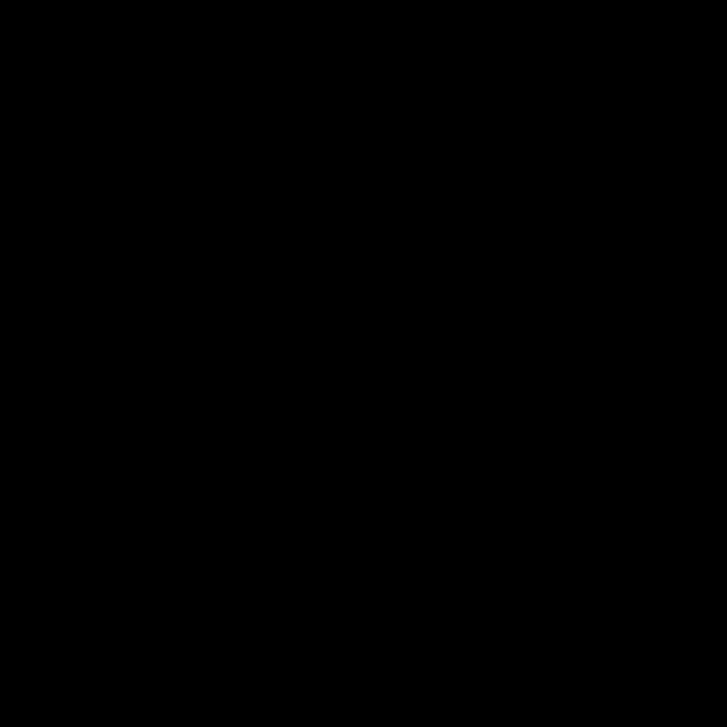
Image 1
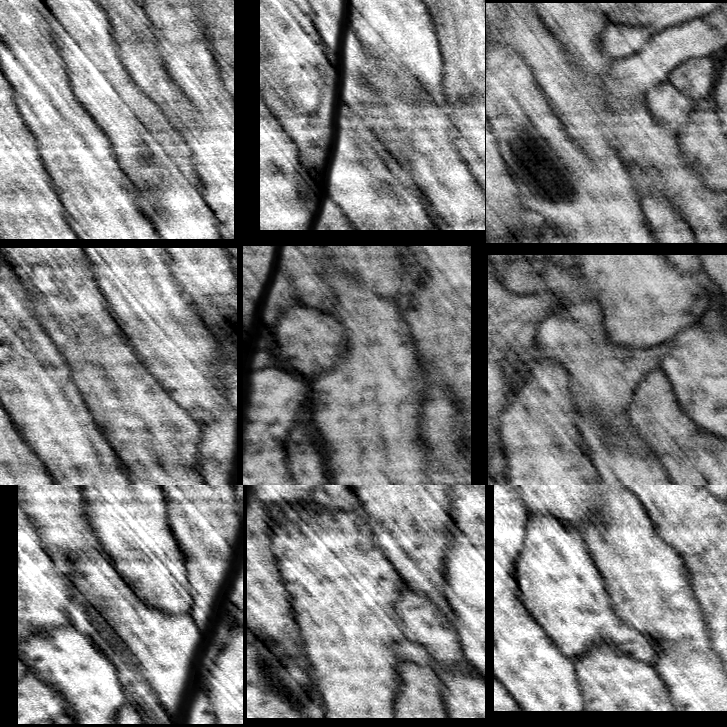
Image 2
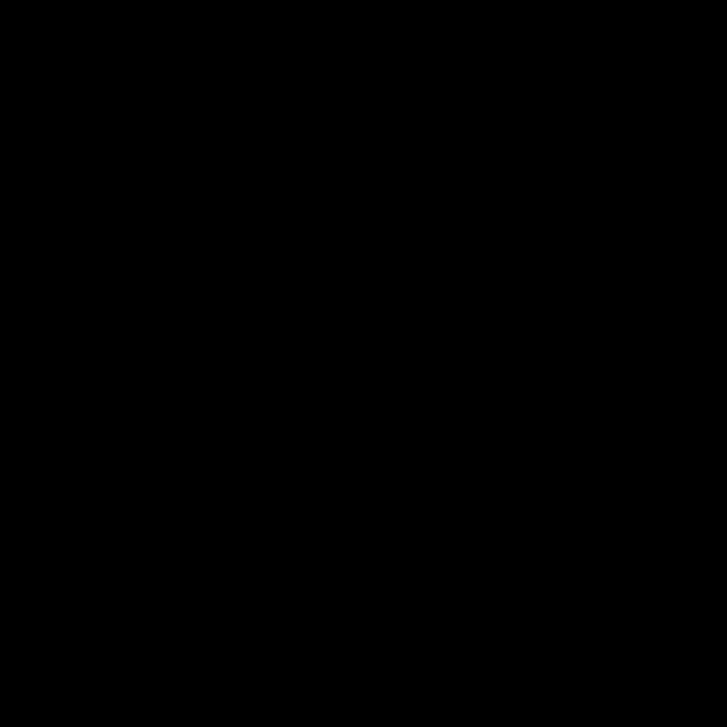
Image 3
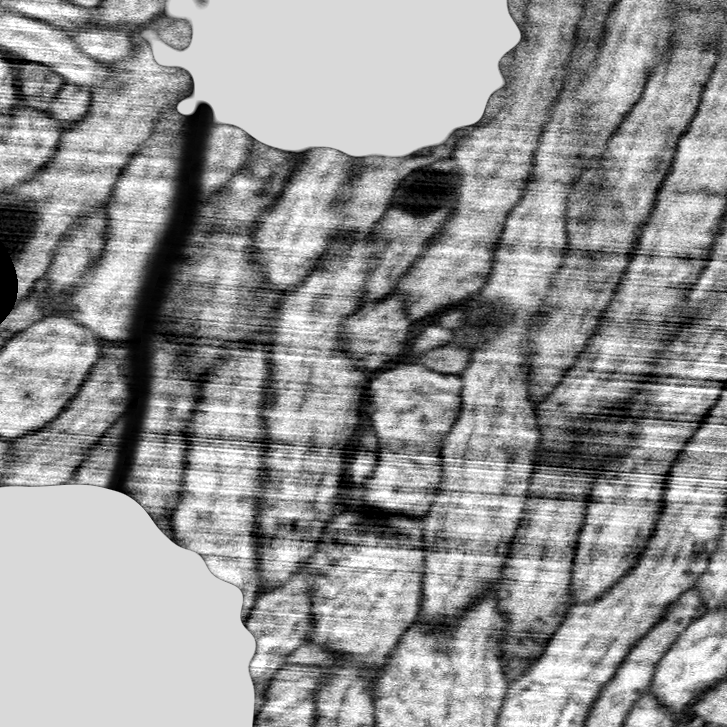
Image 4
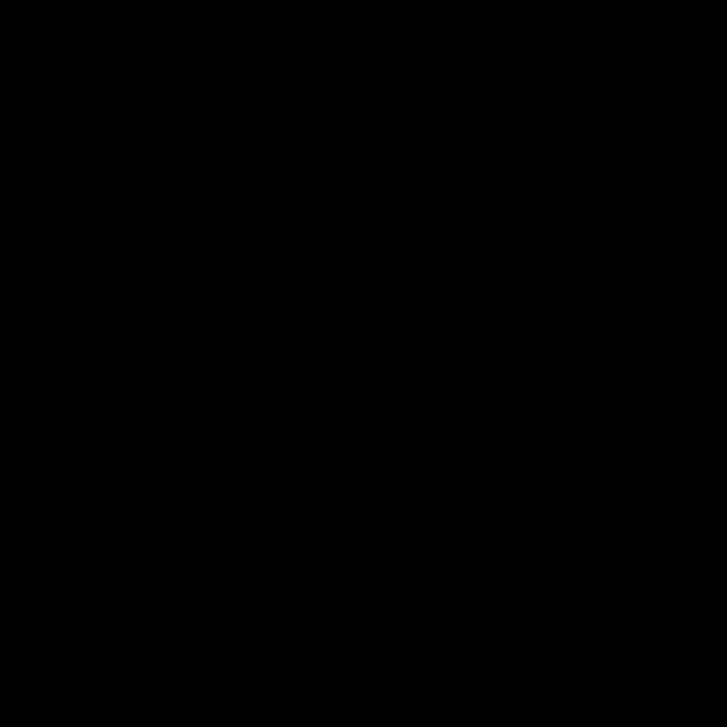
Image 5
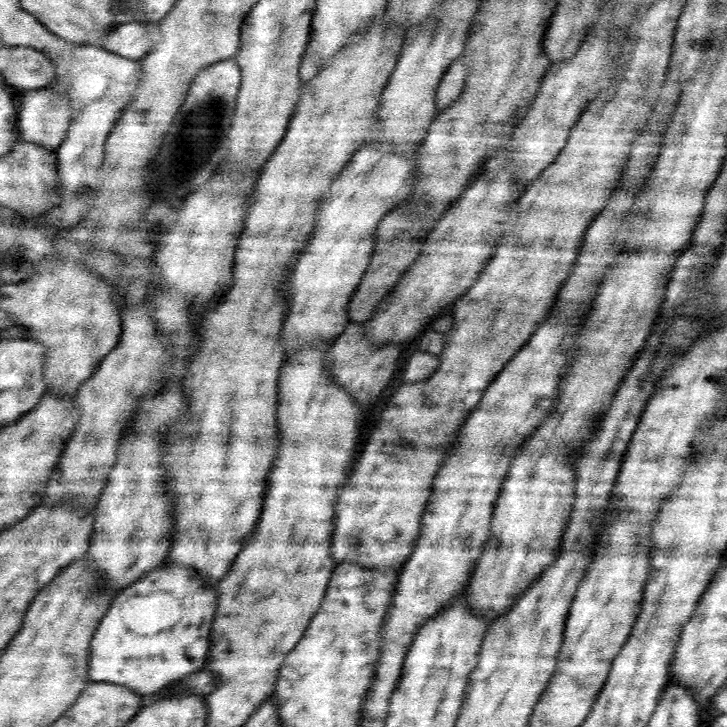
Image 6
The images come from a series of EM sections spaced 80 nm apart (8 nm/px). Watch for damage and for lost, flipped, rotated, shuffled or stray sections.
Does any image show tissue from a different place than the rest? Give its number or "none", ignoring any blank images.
none

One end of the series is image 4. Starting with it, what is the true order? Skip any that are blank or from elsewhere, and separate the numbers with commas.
4, 2, 6

